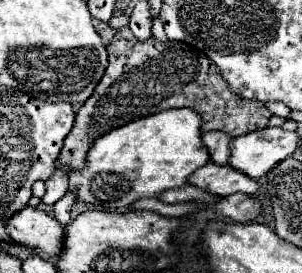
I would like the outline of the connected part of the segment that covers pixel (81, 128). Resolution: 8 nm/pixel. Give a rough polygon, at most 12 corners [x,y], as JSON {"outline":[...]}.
{"outline":[[114,40],[56,162],[100,134],[168,108],[202,132],[266,128],[216,66],[178,42]]}

